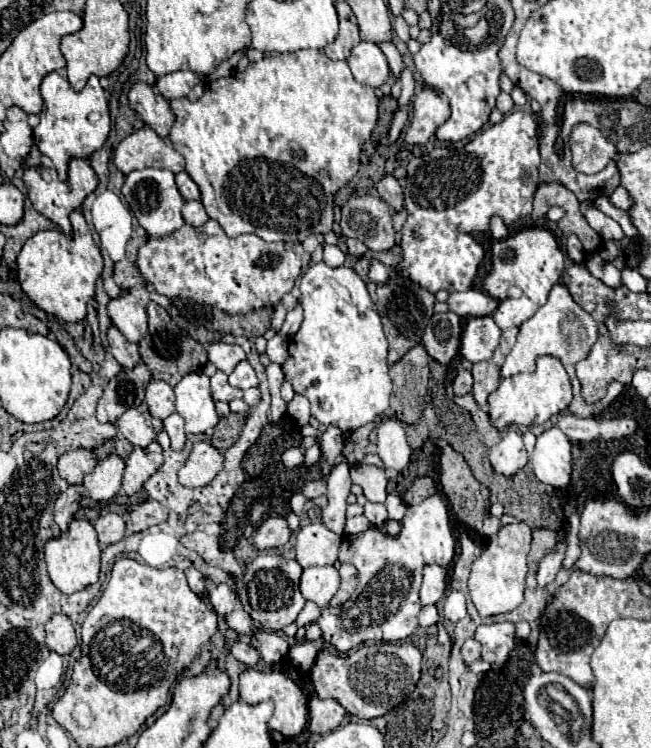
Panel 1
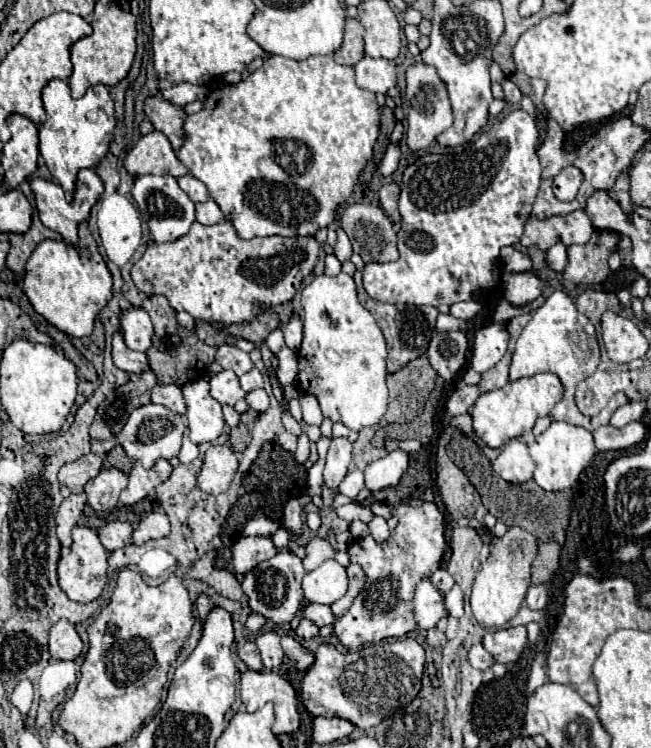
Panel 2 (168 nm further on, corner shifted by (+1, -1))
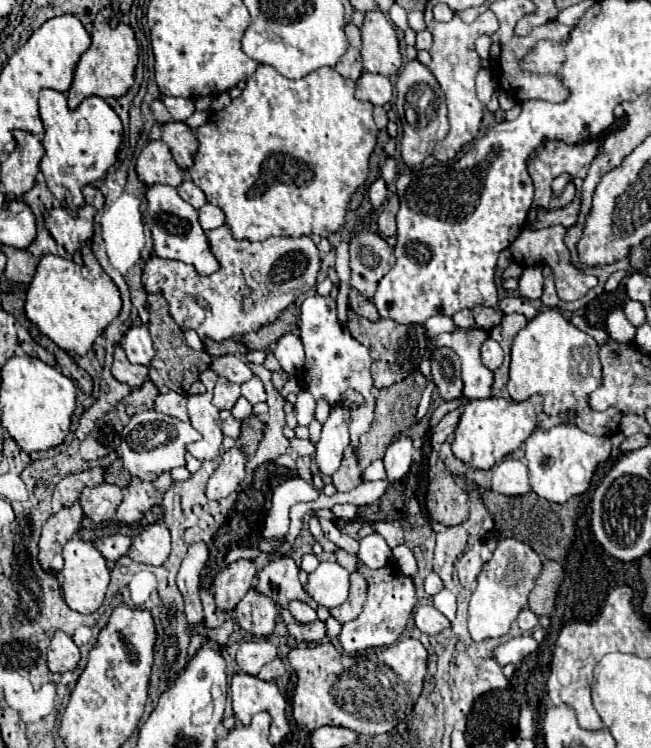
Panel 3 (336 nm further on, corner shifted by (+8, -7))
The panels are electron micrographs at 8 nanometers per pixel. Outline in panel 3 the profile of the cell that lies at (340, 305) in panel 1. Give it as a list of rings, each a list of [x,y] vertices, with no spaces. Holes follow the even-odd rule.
[[[313,295],[313,297],[307,297],[303,303],[301,303],[301,315],[299,315],[299,337],[303,341],[303,347],[305,347],[305,367],[303,367],[303,385],[305,389],[319,401],[319,399],[325,399],[331,407],[339,405],[341,401],[345,401],[347,397],[347,391],[353,389],[357,393],[363,395],[363,405],[353,405],[351,407],[351,425],[349,425],[349,433],[351,433],[351,441],[357,443],[359,437],[363,433],[369,431],[371,423],[373,423],[373,417],[375,417],[375,397],[371,395],[373,391],[373,377],[371,377],[371,355],[369,355],[369,349],[359,343],[351,331],[339,323],[337,319],[337,303],[331,299],[331,295],[323,297],[323,295]]]

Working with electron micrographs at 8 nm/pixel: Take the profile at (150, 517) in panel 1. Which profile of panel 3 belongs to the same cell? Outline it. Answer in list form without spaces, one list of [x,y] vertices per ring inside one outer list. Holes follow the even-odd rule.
[[[163,521],[147,525],[141,535],[137,535],[131,543],[129,557],[137,563],[145,565],[163,565],[169,557],[171,541],[169,541],[169,529]]]

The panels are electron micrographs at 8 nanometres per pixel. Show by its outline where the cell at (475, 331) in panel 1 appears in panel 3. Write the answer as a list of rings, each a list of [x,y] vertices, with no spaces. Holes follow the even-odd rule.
[[[491,337],[481,345],[481,363],[491,371],[495,371],[503,363],[503,351],[499,343],[493,341]]]

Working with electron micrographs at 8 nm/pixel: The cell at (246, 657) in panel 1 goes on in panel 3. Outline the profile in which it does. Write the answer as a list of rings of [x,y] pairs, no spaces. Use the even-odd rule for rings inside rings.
[[[267,638],[259,641],[245,641],[237,649],[237,665],[241,667],[243,673],[257,675],[261,667],[276,656],[277,649]]]

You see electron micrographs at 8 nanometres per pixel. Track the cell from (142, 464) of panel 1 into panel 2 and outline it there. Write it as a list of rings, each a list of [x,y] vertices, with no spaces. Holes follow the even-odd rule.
[[[160,459],[152,469],[144,469],[142,463],[136,461],[130,473],[130,483],[120,493],[120,507],[132,507],[138,501],[142,501],[150,491],[154,491],[156,485],[164,483],[164,479],[168,479],[170,473],[172,465],[166,459]]]

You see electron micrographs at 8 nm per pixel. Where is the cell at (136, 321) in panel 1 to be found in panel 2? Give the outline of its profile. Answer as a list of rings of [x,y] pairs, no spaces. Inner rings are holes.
[[[128,309],[122,313],[122,335],[132,351],[146,351],[152,343],[152,321],[144,309]]]

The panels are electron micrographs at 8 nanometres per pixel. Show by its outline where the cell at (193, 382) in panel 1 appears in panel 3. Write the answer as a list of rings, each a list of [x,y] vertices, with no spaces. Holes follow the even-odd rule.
[[[211,393],[203,395],[189,395],[187,397],[187,411],[189,411],[189,421],[191,427],[201,435],[199,441],[189,443],[187,451],[195,459],[215,459],[223,433],[221,433],[221,419],[219,419],[219,409],[211,403]]]

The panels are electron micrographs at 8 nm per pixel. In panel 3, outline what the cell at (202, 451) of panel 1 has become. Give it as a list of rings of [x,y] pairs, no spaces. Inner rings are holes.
[[[239,447],[225,451],[219,459],[219,467],[213,471],[213,475],[207,481],[205,489],[207,499],[223,499],[231,495],[245,475],[245,461],[247,459]]]

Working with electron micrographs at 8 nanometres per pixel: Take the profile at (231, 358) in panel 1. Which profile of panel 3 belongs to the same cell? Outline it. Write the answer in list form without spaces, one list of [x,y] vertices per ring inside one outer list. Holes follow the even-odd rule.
[[[221,355],[217,359],[213,359],[211,363],[211,369],[221,375],[221,377],[227,377],[229,381],[233,383],[245,383],[253,377],[249,365],[245,361],[241,361],[237,355]]]

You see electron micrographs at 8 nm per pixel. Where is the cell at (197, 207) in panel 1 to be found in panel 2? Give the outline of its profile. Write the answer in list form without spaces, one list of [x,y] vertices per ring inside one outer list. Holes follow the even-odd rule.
[[[208,199],[204,203],[196,203],[196,219],[202,225],[216,225],[218,221],[224,219],[218,203],[214,199]]]

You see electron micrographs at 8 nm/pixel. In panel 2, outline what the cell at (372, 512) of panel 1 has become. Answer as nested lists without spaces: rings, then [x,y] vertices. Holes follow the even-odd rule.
[[[376,515],[376,517],[368,523],[368,527],[370,527],[370,533],[372,533],[372,537],[376,539],[376,543],[386,543],[386,541],[390,539],[390,529],[388,529],[384,517],[378,517],[378,515]]]

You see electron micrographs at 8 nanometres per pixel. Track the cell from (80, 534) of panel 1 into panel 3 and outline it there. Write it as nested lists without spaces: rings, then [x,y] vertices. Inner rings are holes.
[[[73,537],[63,547],[63,559],[65,559],[65,567],[61,571],[61,575],[63,575],[61,591],[63,591],[65,603],[77,613],[97,611],[103,603],[105,591],[109,585],[109,569],[107,569],[105,557],[95,549],[93,543],[87,543],[79,537]]]

